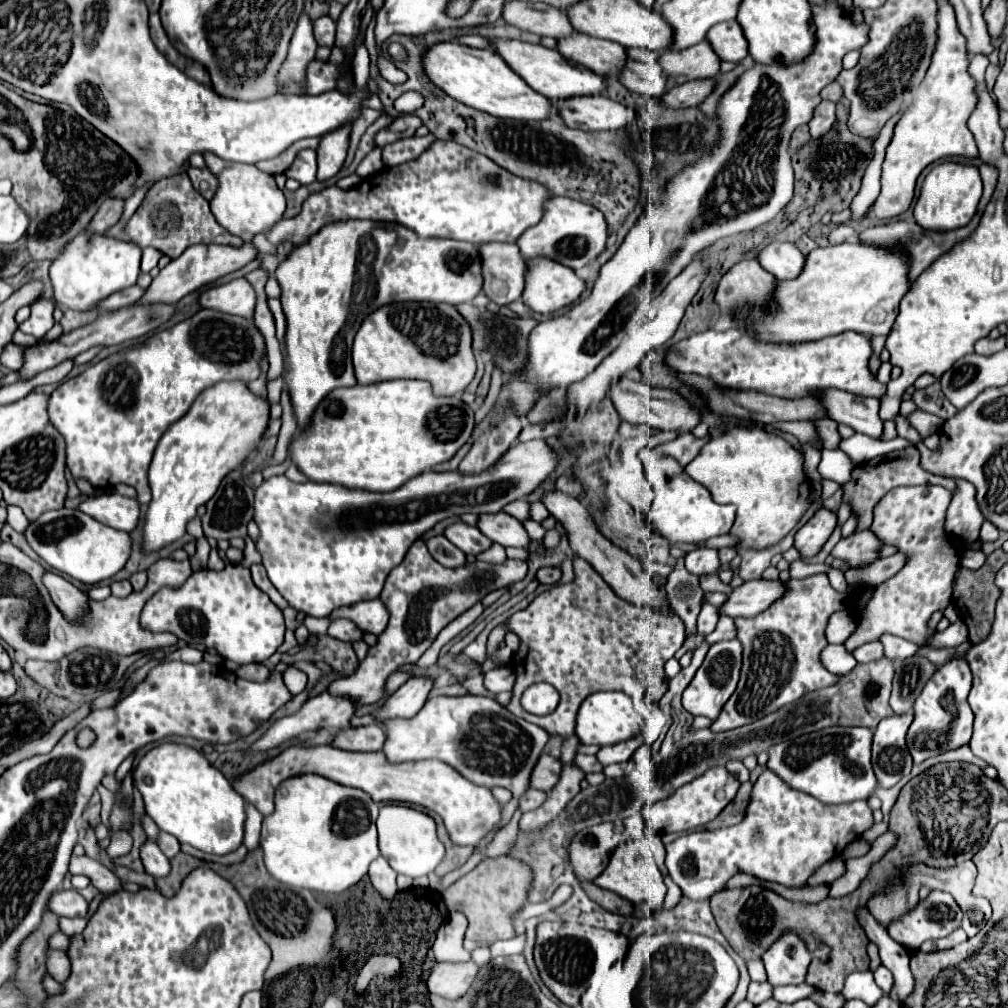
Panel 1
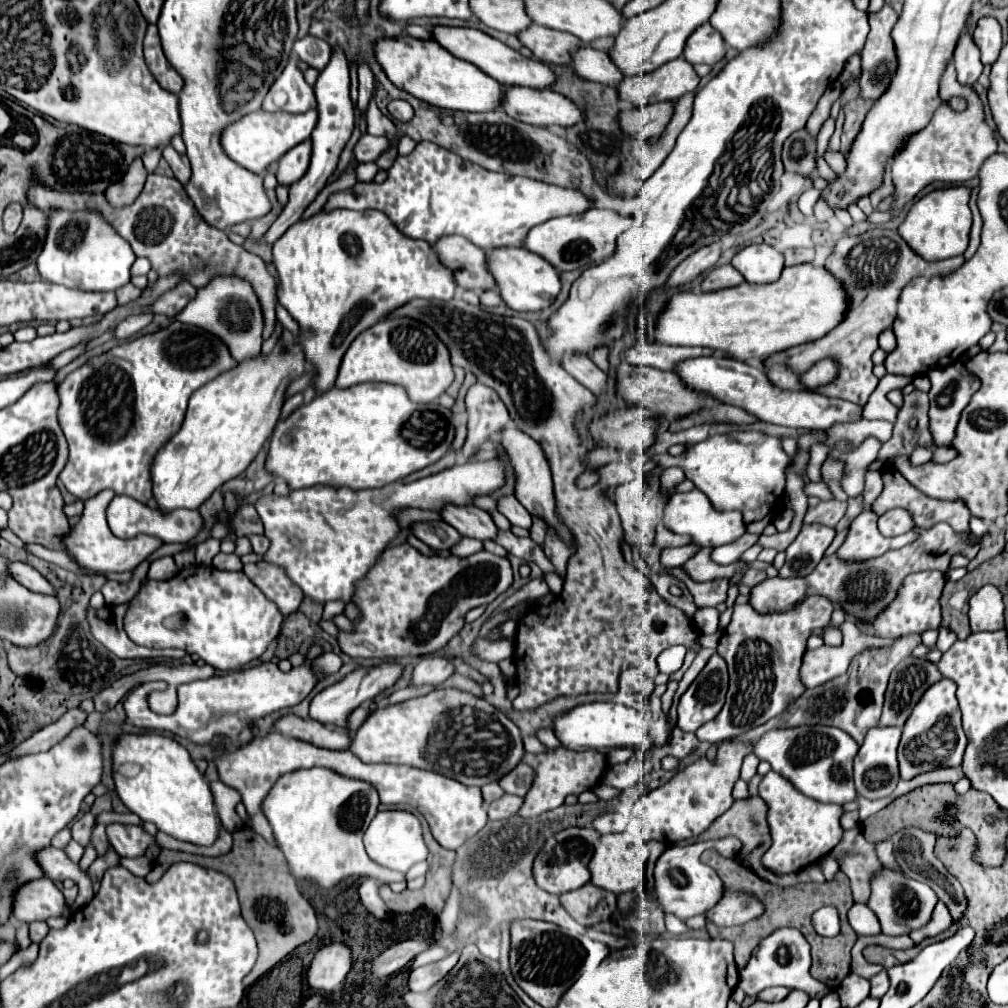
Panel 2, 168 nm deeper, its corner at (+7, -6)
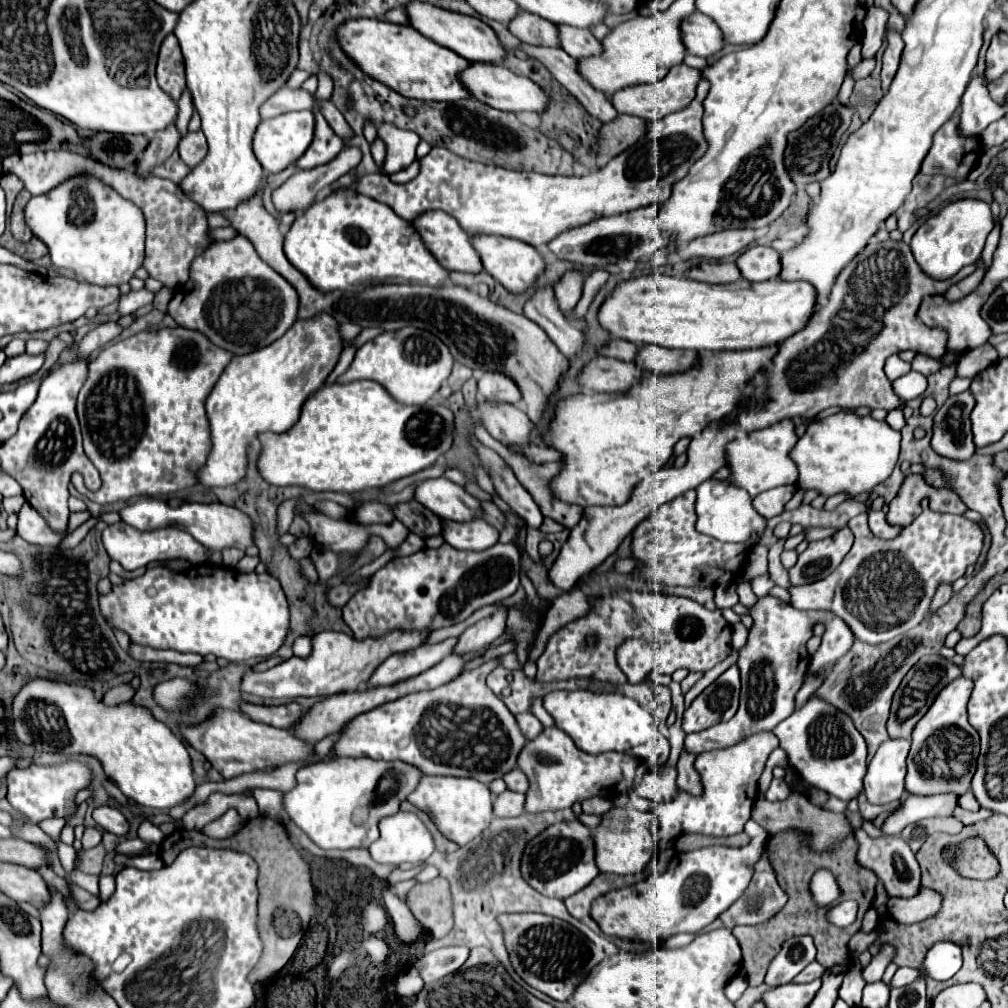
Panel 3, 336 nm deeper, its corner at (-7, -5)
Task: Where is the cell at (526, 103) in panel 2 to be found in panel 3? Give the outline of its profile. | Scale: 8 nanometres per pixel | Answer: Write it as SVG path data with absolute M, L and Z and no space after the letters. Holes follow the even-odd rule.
M468 63L468 67L460 73L460 79L464 81L464 87L468 87L470 95L494 109L502 111L542 111L548 107L548 95L528 77L516 75L504 65L494 63Z

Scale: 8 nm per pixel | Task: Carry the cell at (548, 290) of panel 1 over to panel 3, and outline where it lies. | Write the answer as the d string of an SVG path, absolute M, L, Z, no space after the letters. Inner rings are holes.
M472 235L472 245L476 247L476 253L480 255L484 271L488 271L496 281L500 281L512 293L526 291L546 267L542 255L532 245L518 241L518 239L508 239L508 237L498 237L498 235L494 237L492 235Z

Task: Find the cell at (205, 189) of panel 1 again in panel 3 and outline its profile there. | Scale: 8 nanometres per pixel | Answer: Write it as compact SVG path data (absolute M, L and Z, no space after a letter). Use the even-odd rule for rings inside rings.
M196 131L196 133L186 133L182 137L182 141L178 143L178 151L180 151L180 157L184 163L188 163L188 167L196 167L206 151L208 151L208 143L204 139L204 133L202 131Z

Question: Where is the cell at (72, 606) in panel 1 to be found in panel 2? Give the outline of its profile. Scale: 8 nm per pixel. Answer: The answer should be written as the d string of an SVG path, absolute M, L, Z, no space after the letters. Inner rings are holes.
M12 562L10 564L10 574L28 590L38 592L38 594L48 594L48 596L56 596L54 586L32 566L24 564L24 562Z

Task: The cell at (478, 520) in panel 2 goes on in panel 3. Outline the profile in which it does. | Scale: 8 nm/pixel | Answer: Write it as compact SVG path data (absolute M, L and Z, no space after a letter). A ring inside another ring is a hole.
M446 477L420 481L414 489L414 499L442 519L472 521L482 517L478 499L466 493L464 487L448 481Z

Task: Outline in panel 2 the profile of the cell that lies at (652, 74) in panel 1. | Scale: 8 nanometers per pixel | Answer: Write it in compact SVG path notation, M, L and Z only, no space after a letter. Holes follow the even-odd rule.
M590 46L574 52L572 64L574 64L574 70L582 78L588 78L588 80L594 80L600 84L610 84L612 88L616 88L624 80L624 74L612 62L612 58L606 52L598 52Z

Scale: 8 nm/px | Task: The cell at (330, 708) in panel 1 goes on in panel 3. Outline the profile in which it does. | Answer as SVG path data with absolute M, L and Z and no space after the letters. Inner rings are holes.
M450 637L440 643L420 645L406 653L394 653L374 671L374 675L370 677L366 687L394 685L394 683L404 681L412 675L420 675L426 669L440 663L446 655L450 655L454 651L454 647L456 647L456 637Z

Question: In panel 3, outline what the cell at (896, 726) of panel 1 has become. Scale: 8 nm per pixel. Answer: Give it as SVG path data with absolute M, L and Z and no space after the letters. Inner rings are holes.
M888 739L880 745L864 777L864 795L872 805L888 805L902 797L908 739Z

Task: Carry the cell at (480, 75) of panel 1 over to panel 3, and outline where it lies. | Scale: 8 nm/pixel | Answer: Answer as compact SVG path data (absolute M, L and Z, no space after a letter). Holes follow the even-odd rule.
M348 19L336 27L338 45L368 77L386 83L402 97L418 101L456 101L468 99L470 93L458 81L458 75L468 61L458 53L420 35L410 25L396 25L384 19Z

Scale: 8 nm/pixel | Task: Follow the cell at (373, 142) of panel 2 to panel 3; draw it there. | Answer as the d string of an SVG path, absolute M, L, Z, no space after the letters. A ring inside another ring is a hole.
M346 147L334 161L308 169L308 171L298 171L280 189L272 193L272 203L276 211L278 213L288 213L288 211L302 213L316 201L318 191L326 189L342 173L356 167L356 163L360 161L358 157L360 153L354 147Z

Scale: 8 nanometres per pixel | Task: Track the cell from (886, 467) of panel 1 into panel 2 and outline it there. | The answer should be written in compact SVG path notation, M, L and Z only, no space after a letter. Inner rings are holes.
M884 466L880 472L882 472L882 480L884 480L884 490L876 498L876 502L874 502L874 512L878 516L884 514L886 510L892 510L892 508L898 508L900 506L900 508L906 508L906 510L912 512L914 522L916 522L918 528L924 528L926 530L926 528L932 528L938 522L946 522L946 524L950 524L954 528L956 534L966 536L966 540L964 540L966 544L978 544L980 542L980 538L976 538L970 532L970 526L968 526L970 512L968 512L964 500L936 500L936 498L930 498L924 492L920 492L918 488L914 488L894 466Z

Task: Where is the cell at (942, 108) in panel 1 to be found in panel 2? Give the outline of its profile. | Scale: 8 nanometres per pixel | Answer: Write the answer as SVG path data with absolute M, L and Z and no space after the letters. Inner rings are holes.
M946 64L946 70L940 80L940 100L942 106L934 112L932 120L928 122L926 128L914 132L914 136L908 136L902 148L890 158L892 166L892 184L894 184L894 202L890 208L892 218L896 218L906 202L910 202L926 184L930 182L966 182L972 180L982 162L998 150L998 140L994 130L986 124L984 120L984 106L974 88L966 88L964 84L958 84L956 70L950 64ZM952 96L964 96L968 100L968 108L964 112L954 112L952 108L946 106L946 102Z

